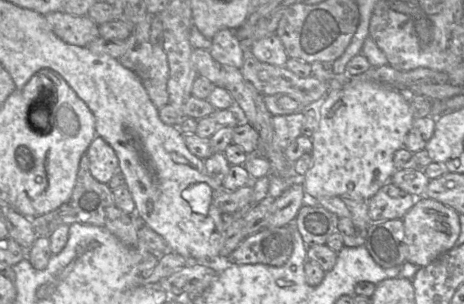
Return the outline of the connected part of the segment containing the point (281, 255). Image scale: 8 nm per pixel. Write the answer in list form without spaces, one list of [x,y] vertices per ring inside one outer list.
[[[291,224],[263,228],[247,236],[225,259],[225,264],[282,266],[293,251]]]

